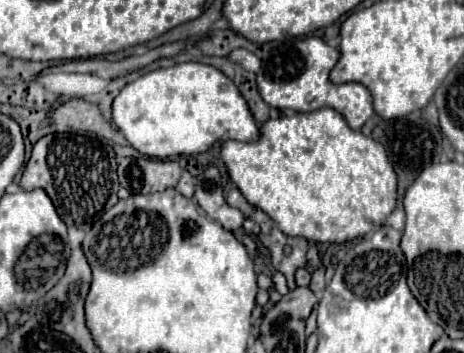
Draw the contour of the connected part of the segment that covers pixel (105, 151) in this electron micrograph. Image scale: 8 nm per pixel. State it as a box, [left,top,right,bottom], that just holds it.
[20,134,118,234]

